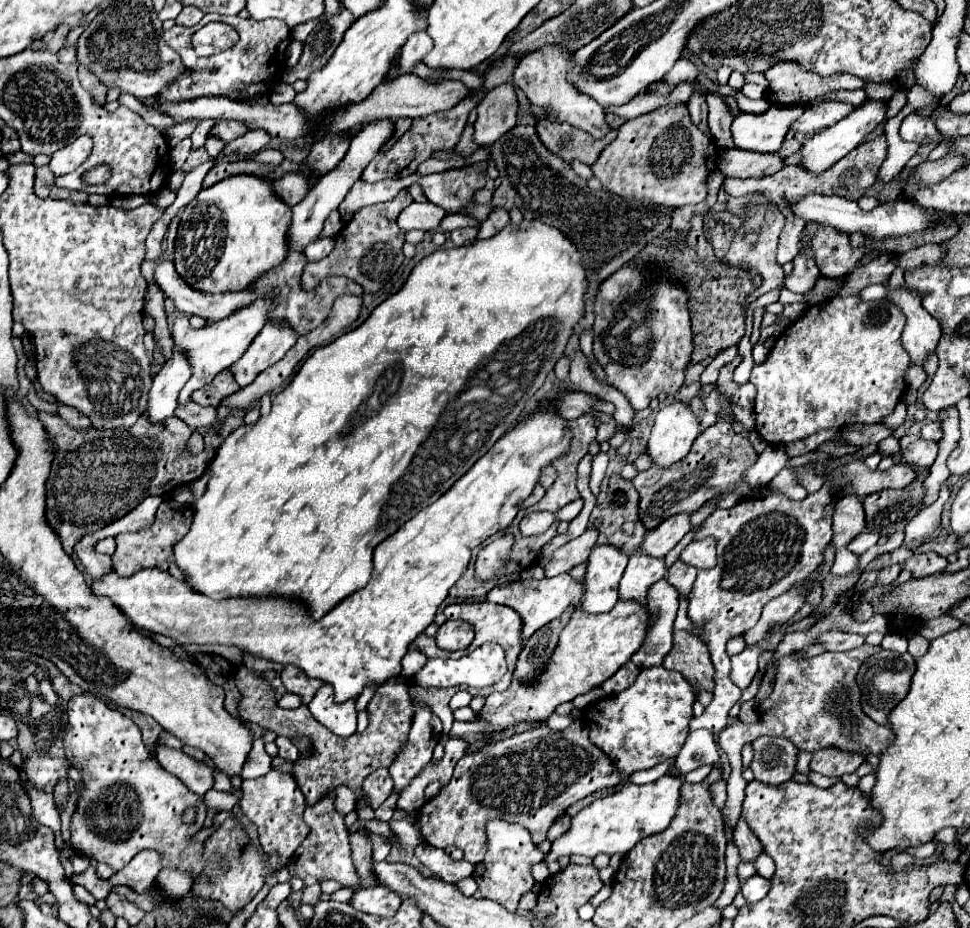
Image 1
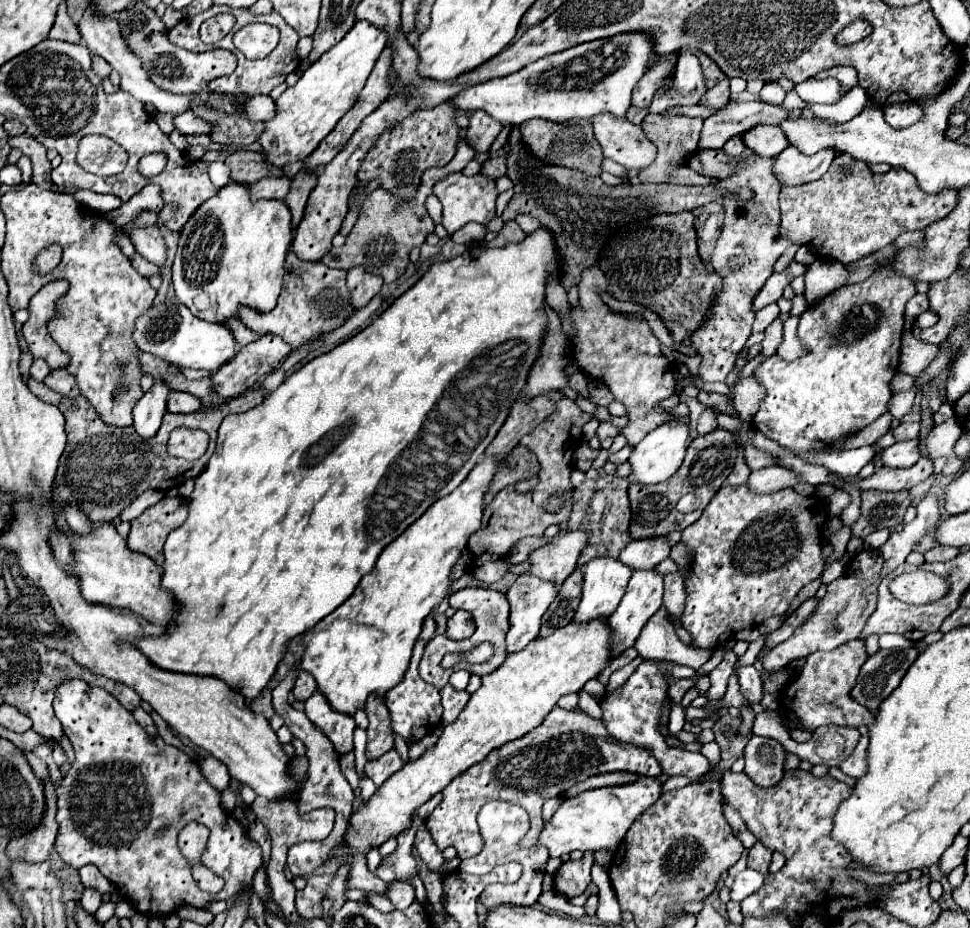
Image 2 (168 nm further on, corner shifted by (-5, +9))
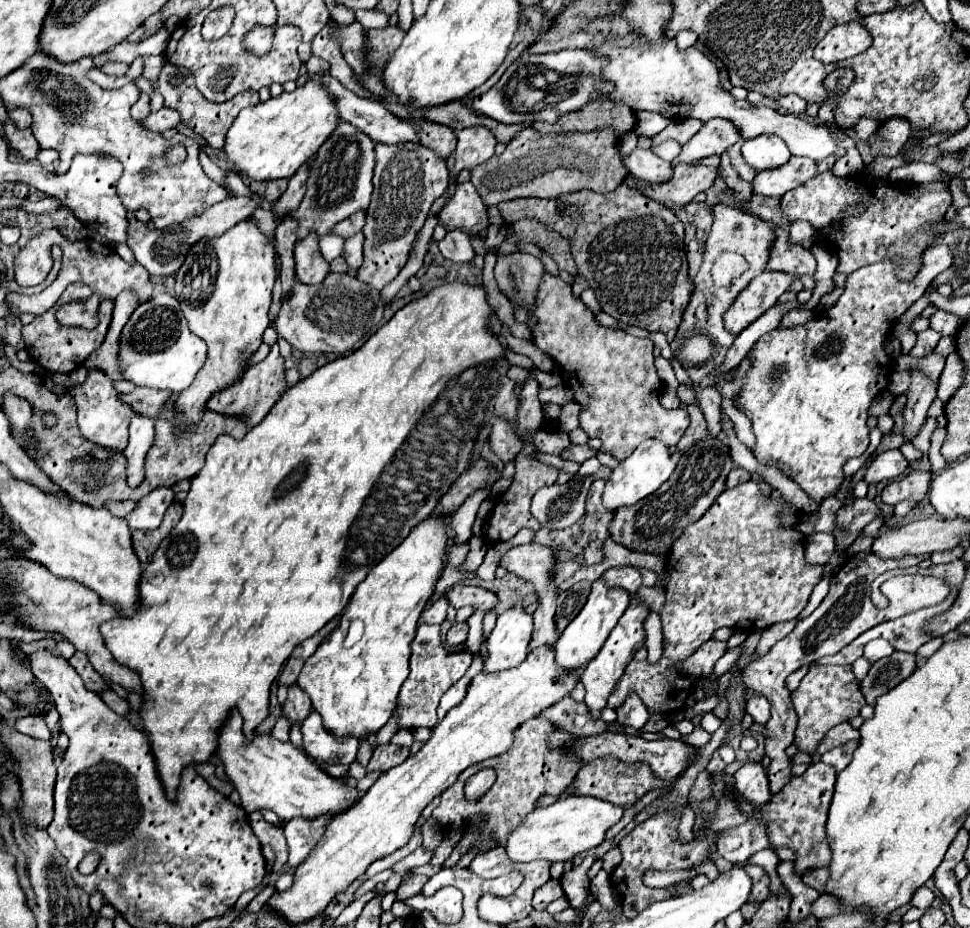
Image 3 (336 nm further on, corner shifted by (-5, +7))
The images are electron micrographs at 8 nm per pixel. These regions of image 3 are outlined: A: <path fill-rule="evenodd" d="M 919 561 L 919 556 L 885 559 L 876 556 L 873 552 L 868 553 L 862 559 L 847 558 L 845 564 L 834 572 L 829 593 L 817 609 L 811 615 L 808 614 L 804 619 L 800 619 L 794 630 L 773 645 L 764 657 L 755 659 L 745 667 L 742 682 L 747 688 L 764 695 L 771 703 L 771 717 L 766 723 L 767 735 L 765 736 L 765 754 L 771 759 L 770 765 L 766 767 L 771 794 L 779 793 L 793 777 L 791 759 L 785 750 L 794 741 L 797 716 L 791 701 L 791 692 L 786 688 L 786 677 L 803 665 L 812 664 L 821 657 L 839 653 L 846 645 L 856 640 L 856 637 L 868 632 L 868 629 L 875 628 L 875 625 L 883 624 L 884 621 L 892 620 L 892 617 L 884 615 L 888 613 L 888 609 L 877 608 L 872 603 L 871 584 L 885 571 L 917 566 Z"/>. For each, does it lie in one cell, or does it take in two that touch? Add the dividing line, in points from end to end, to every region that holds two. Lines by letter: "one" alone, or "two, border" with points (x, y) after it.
A: one

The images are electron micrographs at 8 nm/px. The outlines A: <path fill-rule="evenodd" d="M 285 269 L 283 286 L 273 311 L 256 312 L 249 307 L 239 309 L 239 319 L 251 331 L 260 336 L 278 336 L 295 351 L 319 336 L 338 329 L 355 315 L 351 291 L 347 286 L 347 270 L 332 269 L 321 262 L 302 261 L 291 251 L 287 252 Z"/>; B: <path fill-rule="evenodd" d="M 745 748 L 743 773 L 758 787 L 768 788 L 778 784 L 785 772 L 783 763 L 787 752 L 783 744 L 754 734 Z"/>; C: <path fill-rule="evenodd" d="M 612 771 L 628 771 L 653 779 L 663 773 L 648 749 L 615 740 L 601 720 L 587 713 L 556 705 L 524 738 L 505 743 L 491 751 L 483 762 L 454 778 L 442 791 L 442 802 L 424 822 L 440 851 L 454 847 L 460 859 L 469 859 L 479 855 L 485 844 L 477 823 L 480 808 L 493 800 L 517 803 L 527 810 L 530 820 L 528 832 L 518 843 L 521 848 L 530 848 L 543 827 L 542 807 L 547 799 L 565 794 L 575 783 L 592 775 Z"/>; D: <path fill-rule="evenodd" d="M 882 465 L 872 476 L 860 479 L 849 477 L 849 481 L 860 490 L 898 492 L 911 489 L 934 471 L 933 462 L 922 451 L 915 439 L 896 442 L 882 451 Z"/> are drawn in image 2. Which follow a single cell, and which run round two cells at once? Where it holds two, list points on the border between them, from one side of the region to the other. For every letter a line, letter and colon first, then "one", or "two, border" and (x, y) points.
A: one
B: one
C: one
D: two, border (924, 455), (912, 466), (905, 468), (883, 467)

